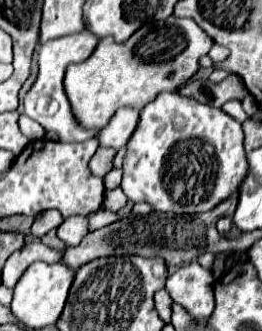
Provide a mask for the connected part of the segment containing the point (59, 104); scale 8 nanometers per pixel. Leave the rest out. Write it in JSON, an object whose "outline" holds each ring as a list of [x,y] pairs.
{"outline":[[[85,28],[77,34],[61,36],[59,40],[49,40],[49,42],[41,44],[41,48],[39,48],[39,76],[37,76],[33,88],[29,90],[29,94],[25,96],[25,108],[27,108],[29,118],[39,122],[45,130],[57,132],[63,142],[83,142],[83,140],[89,140],[89,138],[97,136],[97,132],[99,132],[99,130],[83,128],[75,120],[75,116],[71,112],[71,104],[69,104],[65,88],[63,88],[65,68],[73,62],[87,60],[93,54],[93,50],[97,48],[97,42],[99,42],[99,38]]]}

